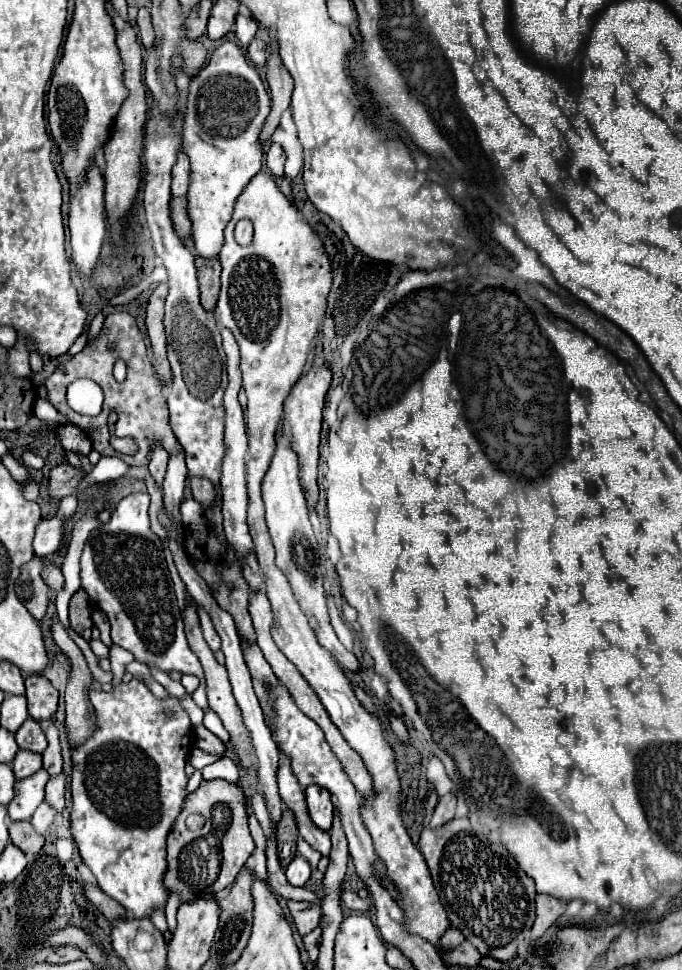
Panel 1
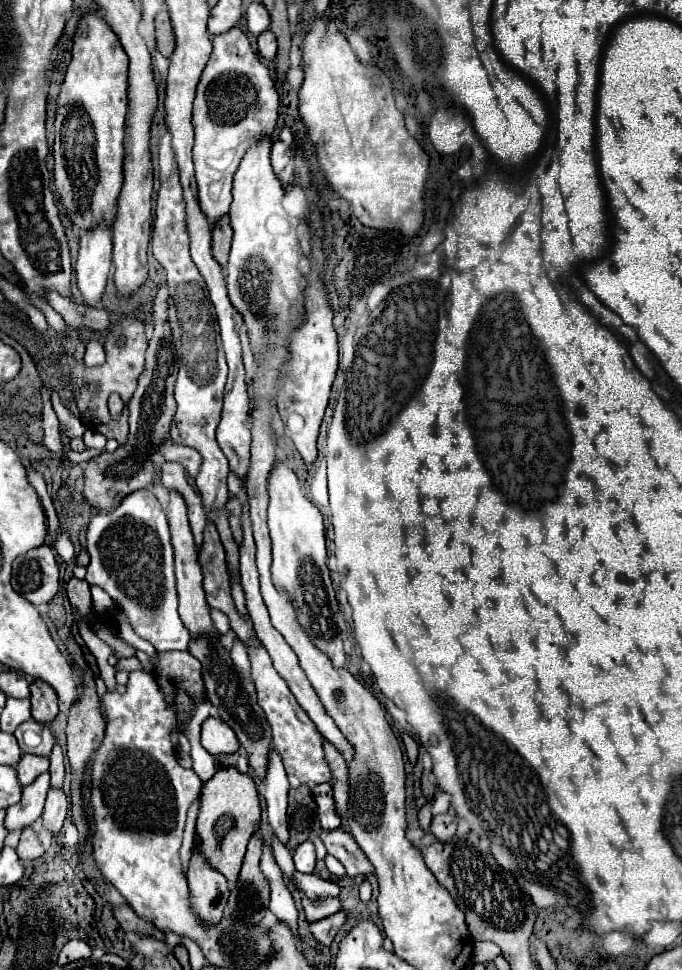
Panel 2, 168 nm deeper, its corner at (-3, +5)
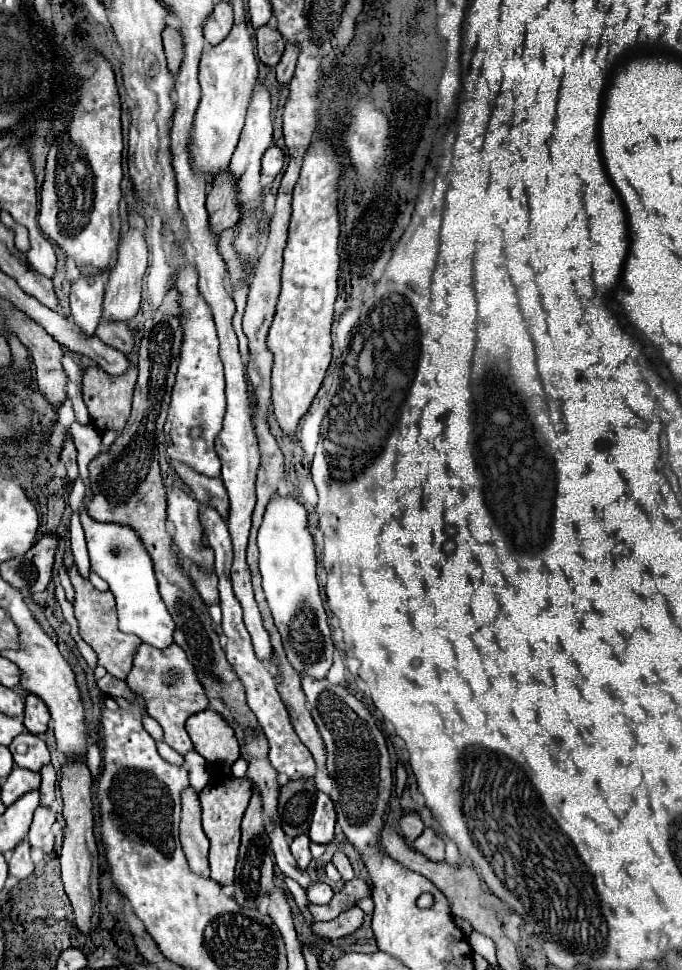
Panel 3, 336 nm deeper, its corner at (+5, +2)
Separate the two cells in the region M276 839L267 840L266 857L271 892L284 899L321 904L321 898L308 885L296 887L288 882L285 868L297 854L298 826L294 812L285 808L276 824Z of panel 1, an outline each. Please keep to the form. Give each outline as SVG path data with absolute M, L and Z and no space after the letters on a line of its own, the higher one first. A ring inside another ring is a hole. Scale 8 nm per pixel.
M285 808L276 826L277 855L280 858L282 867L286 868L297 854L299 832L294 812Z
M276 839L267 840L266 857L269 883L273 894L281 895L287 900L321 904L322 897L318 897L313 890L309 889L308 885L296 887L288 882L285 868L282 867L280 858L277 855Z

